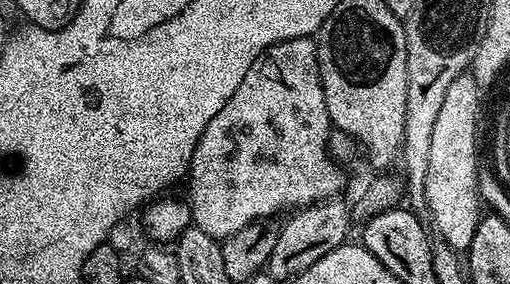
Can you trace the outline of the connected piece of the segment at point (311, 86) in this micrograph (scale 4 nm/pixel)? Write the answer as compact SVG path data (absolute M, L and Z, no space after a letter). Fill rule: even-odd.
M298 37L268 47L255 60L253 67L249 67L245 79L241 79L241 87L237 87L237 91L233 91L233 99L229 99L229 103L225 103L225 107L221 107L221 111L217 111L217 115L213 115L213 119L209 119L201 139L197 139L197 147L193 151L193 159L189 170L189 182L191 181L189 204L194 228L205 231L205 235L216 239L237 235L239 231L249 227L255 221L275 219L271 217L277 216L278 213L284 212L283 214L286 214L288 211L306 209L308 205L318 205L321 201L330 201L340 196L339 192L343 189L342 171L344 170L331 160L331 154L327 152L327 144L333 126L329 111L325 107L325 91L321 83L319 56L315 46L316 42L311 37Z

